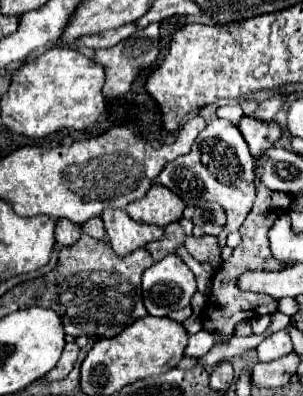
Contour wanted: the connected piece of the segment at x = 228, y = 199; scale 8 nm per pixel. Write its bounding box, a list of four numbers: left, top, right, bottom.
[156,118,254,232]

